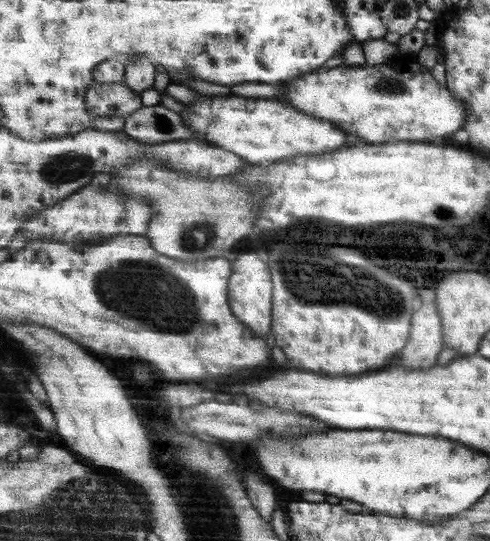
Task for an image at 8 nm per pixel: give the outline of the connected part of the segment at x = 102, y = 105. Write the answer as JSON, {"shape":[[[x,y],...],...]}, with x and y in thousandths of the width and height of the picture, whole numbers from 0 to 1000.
{"shape":[[[192,152],[180,166],[178,196],[194,216],[237,213],[261,216],[294,198],[290,174],[278,172],[261,155]]]}

